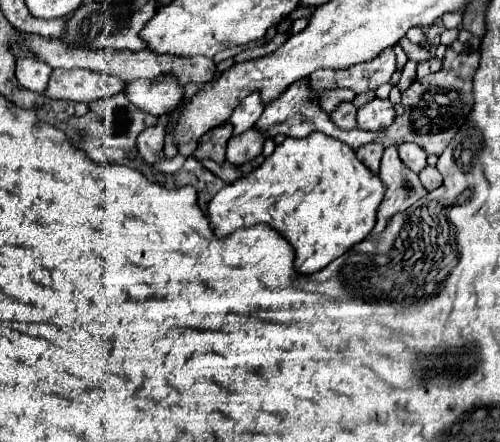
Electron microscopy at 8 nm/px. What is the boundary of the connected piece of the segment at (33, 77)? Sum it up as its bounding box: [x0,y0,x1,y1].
[16,58,52,92]

